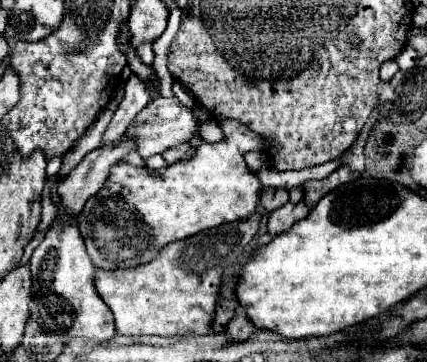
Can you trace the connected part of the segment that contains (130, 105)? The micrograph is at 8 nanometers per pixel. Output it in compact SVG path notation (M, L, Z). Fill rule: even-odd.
M132 73L132 75L128 77L128 81L126 81L124 101L120 103L120 107L118 107L118 111L114 113L112 121L108 123L108 129L106 129L104 135L102 135L100 147L108 145L108 143L110 143L110 145L120 143L124 129L126 129L128 123L146 107L148 99L150 99L150 97L148 97L148 91L146 91L144 81L142 81L136 73Z

